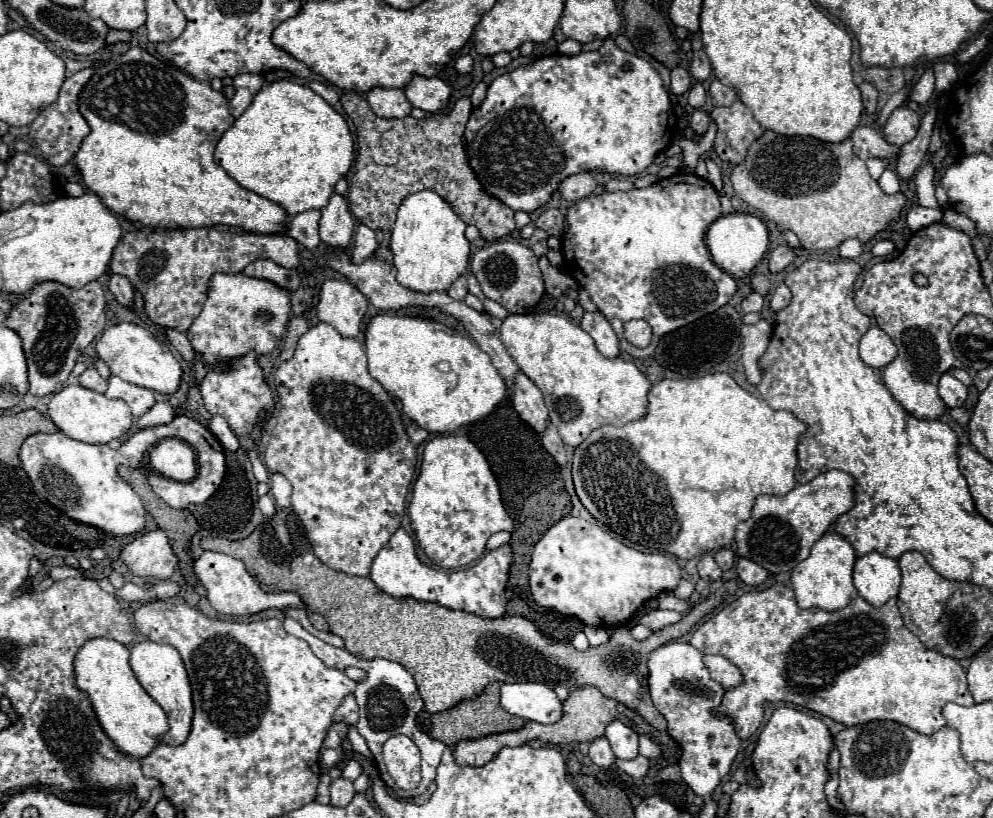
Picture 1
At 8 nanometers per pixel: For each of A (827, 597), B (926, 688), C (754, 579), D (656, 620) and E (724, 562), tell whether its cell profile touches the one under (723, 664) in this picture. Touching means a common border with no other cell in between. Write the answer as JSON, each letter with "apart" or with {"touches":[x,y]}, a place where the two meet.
{"A":"apart","B":{"touches":[732,663]},"C":"apart","D":"apart","E":"apart"}

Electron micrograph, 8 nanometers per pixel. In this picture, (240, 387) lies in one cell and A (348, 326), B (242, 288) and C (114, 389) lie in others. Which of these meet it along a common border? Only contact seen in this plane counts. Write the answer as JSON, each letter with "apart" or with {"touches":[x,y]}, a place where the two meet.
{"A":"apart","B":{"touches":[241,357]},"C":"apart"}

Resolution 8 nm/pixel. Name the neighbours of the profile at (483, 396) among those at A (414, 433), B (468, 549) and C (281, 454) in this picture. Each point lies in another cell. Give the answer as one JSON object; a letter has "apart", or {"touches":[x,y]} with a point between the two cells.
{"A":{"touches":[420,426]},"B":{"touches":[446,433]},"C":{"touches":[372,376]}}

